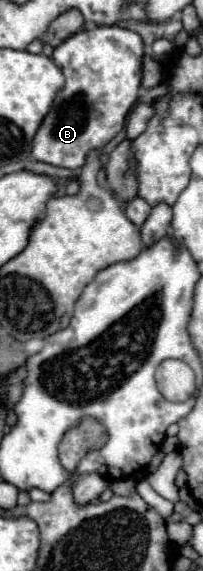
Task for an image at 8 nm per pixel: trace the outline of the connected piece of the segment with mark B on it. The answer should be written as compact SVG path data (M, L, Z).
M119 26L89 28L57 46L53 62L63 70L65 86L33 138L33 158L61 168L81 168L87 152L103 148L123 128L127 112L139 98L143 40Z

